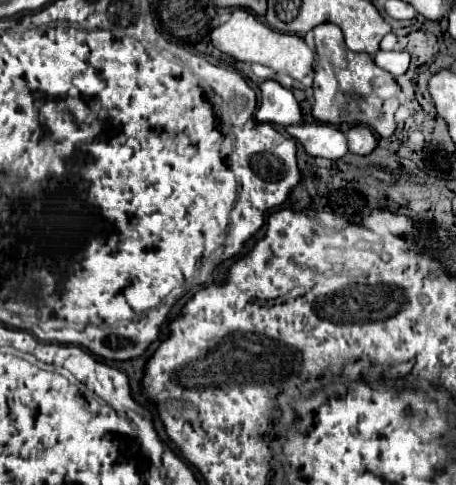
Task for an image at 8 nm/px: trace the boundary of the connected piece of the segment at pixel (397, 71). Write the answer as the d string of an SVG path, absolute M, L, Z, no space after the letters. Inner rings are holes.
M379 50L375 54L375 64L381 66L383 70L391 72L393 76L401 76L407 66L409 66L409 54L407 52L399 52L399 50Z

